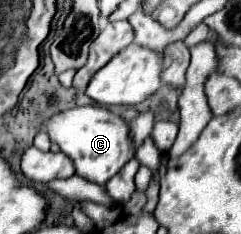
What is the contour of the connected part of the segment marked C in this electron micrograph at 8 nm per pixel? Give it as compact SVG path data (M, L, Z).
M98 105L60 111L46 123L46 131L50 141L58 143L62 153L74 161L76 175L98 185L104 185L110 177L114 177L130 159L134 159L136 153L136 149L130 149L130 125L118 113Z

